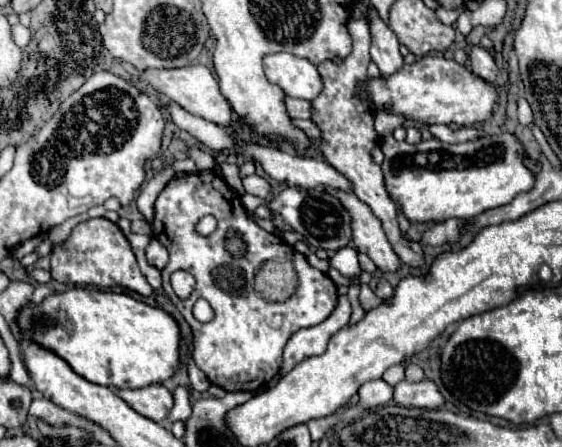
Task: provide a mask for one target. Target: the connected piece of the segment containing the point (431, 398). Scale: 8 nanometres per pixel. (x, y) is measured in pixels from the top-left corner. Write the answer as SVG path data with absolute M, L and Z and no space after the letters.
M421 380L421 382L399 382L393 388L393 400L399 406L415 406L415 408L439 408L445 404L445 398L437 390L435 382Z

